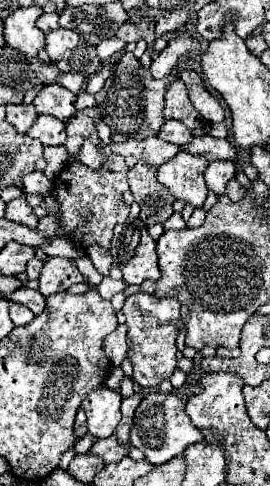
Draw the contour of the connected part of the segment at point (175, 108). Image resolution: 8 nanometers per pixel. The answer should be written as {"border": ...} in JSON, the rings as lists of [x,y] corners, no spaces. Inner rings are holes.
{"border":[[[181,80],[173,82],[165,92],[164,116],[165,118],[173,118],[173,120],[183,122],[191,130],[199,128],[203,124],[199,112],[195,112],[193,104],[189,102],[187,88]]]}

